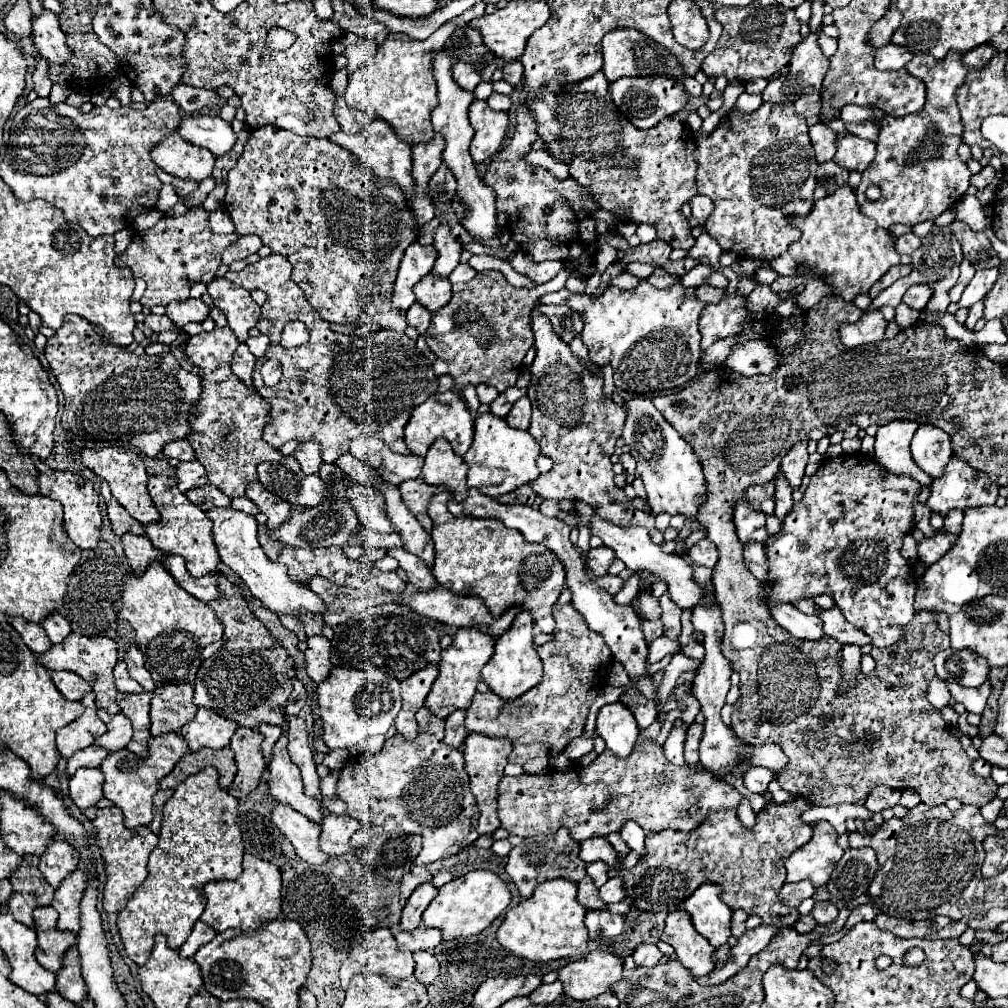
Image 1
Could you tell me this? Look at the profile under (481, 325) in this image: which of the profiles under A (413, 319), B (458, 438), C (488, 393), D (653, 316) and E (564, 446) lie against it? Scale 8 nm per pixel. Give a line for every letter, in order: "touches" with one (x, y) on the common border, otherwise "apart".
A: touches (428, 325)
B: touches (456, 393)
C: touches (489, 385)
D: touches (549, 292)
E: touches (530, 323)

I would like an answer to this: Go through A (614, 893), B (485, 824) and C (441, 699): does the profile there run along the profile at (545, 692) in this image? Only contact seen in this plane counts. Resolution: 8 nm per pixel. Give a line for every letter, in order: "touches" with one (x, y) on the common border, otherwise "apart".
A: apart
B: touches (496, 737)
C: touches (471, 700)

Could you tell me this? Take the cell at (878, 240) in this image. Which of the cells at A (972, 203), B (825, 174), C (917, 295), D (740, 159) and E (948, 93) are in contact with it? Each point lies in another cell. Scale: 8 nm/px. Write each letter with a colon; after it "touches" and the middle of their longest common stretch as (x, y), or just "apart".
A: apart
B: touches (836, 190)
C: apart
D: touches (795, 227)
E: touches (866, 215)

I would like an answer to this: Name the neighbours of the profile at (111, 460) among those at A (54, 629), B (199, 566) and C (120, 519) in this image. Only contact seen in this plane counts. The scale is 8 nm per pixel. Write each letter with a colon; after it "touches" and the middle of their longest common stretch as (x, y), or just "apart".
A: apart
B: touches (153, 503)
C: touches (128, 512)

